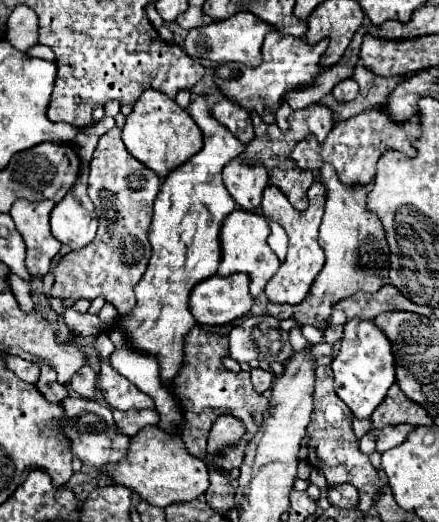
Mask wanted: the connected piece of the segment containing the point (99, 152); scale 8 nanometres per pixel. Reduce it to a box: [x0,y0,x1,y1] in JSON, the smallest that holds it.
[48,127,160,315]

